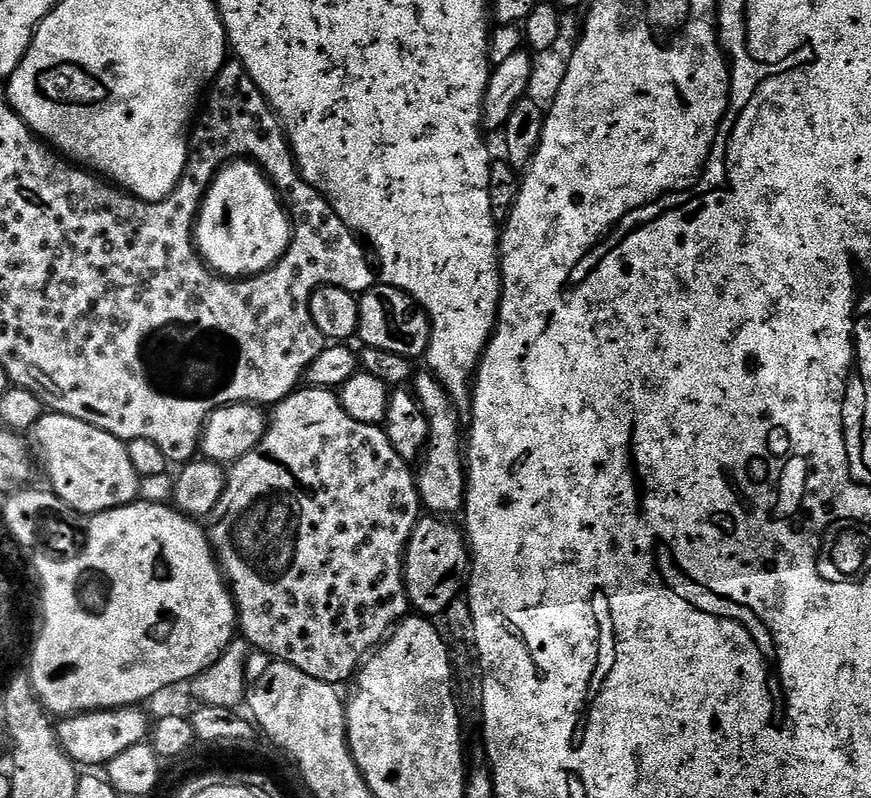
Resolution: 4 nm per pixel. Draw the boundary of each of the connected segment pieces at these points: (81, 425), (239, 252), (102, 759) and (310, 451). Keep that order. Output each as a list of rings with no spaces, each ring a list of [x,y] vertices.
[[[60,412],[46,414],[32,427],[30,433],[31,443],[36,443],[35,451],[38,460],[44,463],[44,472],[48,475],[51,491],[62,502],[72,507],[73,513],[85,512],[85,517],[91,518],[99,512],[121,508],[127,504],[134,504],[140,500],[140,476],[130,462],[130,454],[125,441],[106,430],[98,430],[98,426],[90,426],[90,422],[78,422],[78,418],[63,416]]]
[[[237,158],[221,168],[212,180],[204,201],[200,203],[200,215],[194,225],[196,250],[205,264],[225,278],[257,276],[268,268],[273,268],[284,256],[284,251],[292,241],[292,222],[288,219],[288,209],[275,186],[268,181],[258,165],[248,158]]]
[[[140,706],[130,708],[103,708],[100,712],[79,712],[59,721],[56,739],[64,753],[78,766],[100,764],[107,766],[122,750],[135,744],[143,744],[150,736],[150,719]]]
[[[301,386],[271,409],[268,431],[262,442],[250,450],[250,454],[231,465],[226,490],[222,490],[222,498],[218,498],[218,506],[214,506],[210,517],[212,528],[207,529],[220,571],[224,573],[232,598],[236,601],[239,631],[253,649],[261,648],[256,650],[265,657],[298,666],[298,670],[310,674],[310,678],[340,686],[343,680],[351,681],[355,677],[369,653],[379,648],[396,625],[409,615],[408,589],[404,586],[404,552],[414,534],[414,526],[420,521],[422,505],[413,469],[408,468],[411,468],[409,461],[394,450],[383,427],[354,422],[354,418],[342,410],[339,395],[333,389]]]

